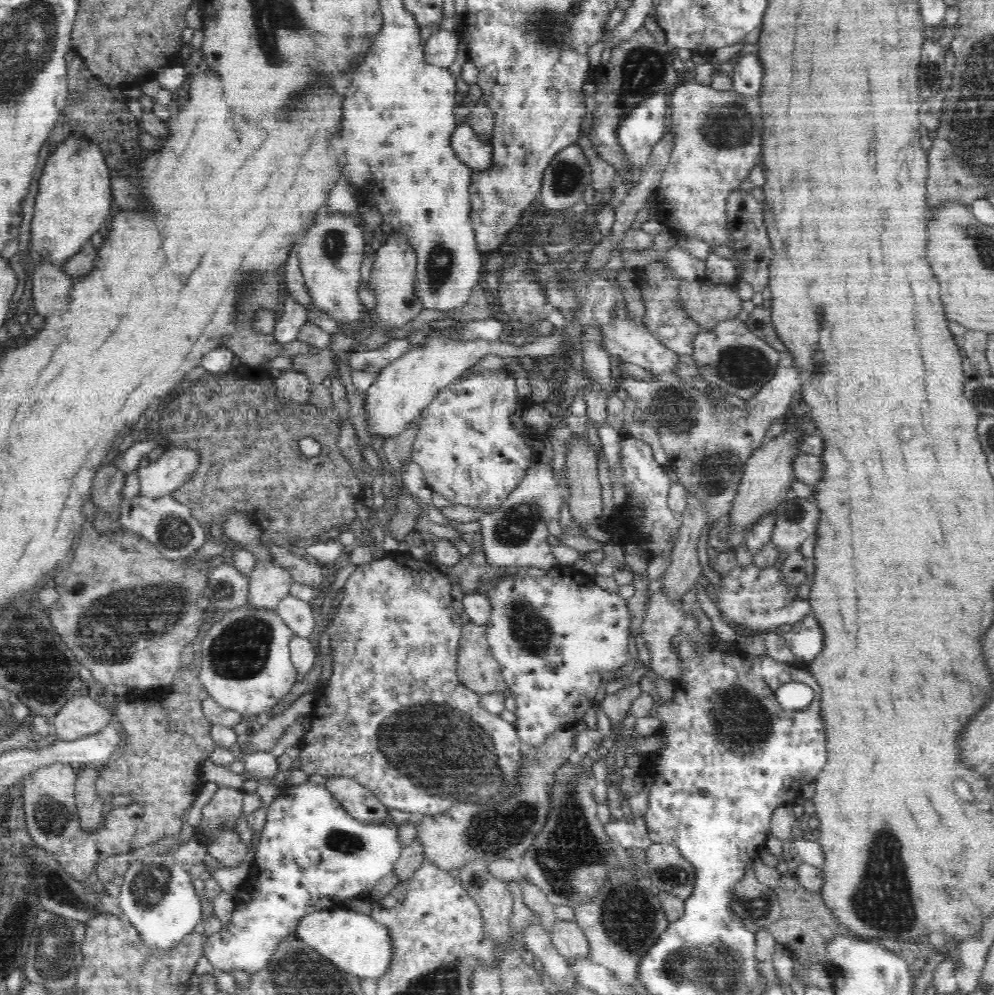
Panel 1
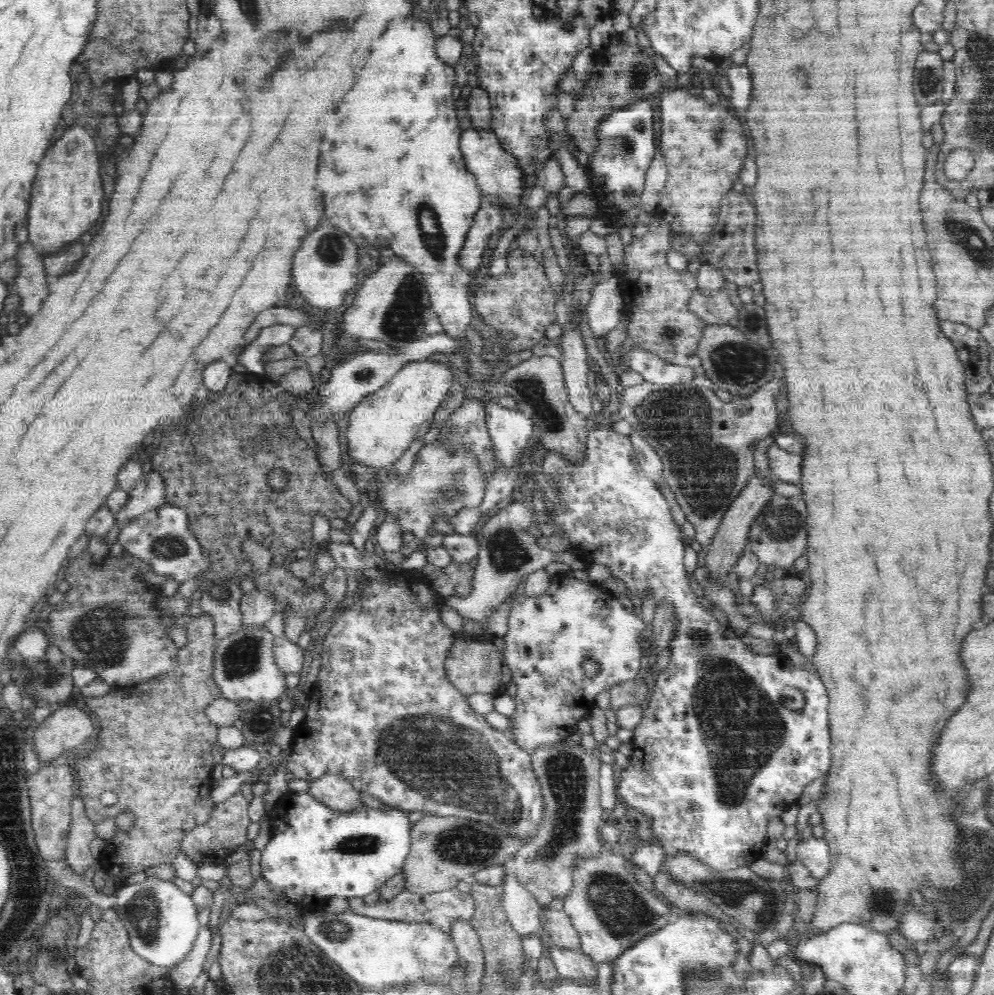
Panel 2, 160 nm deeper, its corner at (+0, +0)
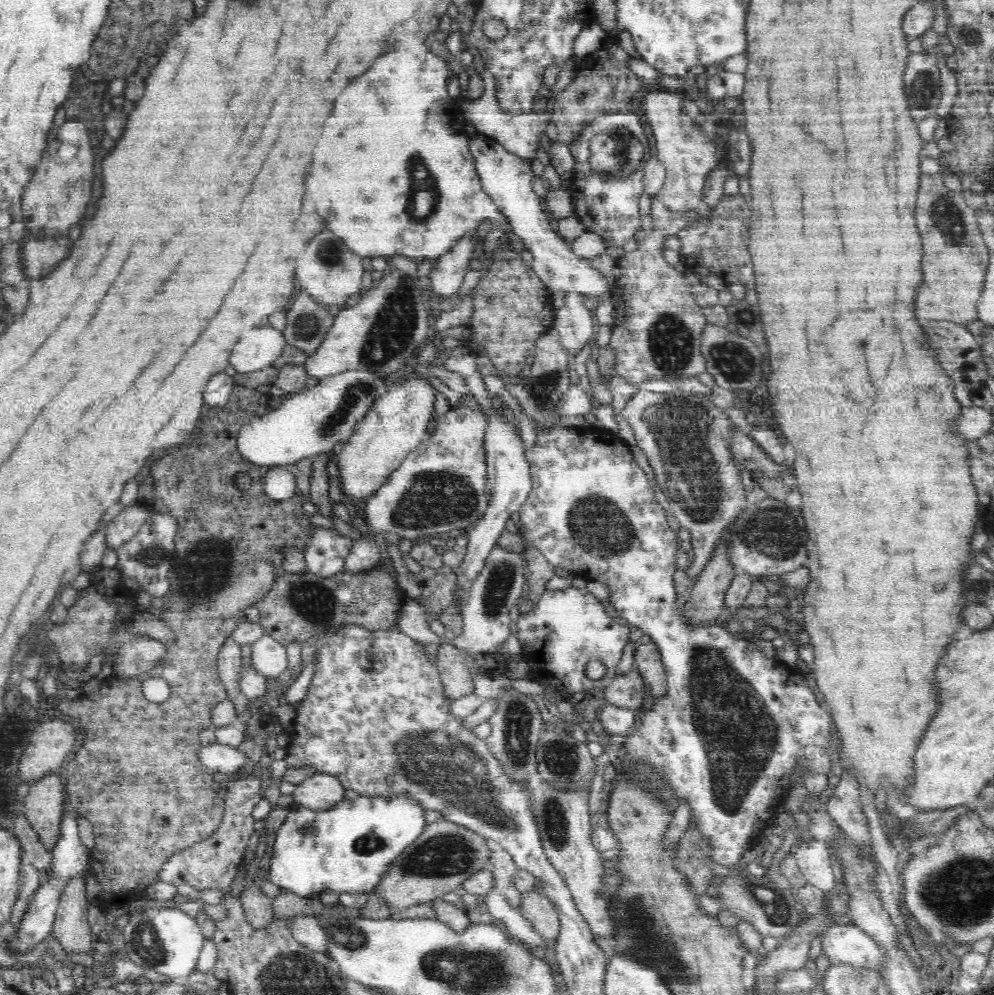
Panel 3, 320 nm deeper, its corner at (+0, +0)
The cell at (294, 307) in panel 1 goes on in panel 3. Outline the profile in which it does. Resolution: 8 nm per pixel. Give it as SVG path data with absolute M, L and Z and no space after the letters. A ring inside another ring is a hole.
M254 328L234 344L230 364L237 373L261 371L282 354L287 345L282 330L276 328Z

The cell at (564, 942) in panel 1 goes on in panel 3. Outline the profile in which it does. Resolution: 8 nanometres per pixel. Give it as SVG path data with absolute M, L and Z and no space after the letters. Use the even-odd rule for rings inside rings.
M538 892L522 893L519 911L530 921L546 944L556 942L561 930L560 917L548 898Z

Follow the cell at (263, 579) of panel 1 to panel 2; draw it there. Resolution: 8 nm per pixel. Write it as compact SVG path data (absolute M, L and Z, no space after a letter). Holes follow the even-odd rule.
M261 590L244 593L240 598L240 613L246 626L264 626L274 614L277 602L271 594Z

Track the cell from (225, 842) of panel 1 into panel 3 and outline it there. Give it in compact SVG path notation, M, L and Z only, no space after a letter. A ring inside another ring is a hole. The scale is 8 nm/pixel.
M247 875L245 883L246 888L240 896L244 914L254 929L261 929L272 920L272 899L262 894L254 881L248 880Z

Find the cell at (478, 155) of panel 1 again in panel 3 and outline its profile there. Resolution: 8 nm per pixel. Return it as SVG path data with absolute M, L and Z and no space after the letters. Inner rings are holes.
M484 135L474 138L469 148L482 189L501 215L508 219L510 230L522 238L525 250L532 253L534 274L544 282L547 292L551 295L560 290L578 292L597 300L599 304L613 300L607 279L592 267L591 259L576 256L570 245L563 238L558 238L556 231L552 230L553 219L549 214L544 214L545 209L540 208L542 200L532 190L535 175L531 164L516 154L510 154L501 142Z

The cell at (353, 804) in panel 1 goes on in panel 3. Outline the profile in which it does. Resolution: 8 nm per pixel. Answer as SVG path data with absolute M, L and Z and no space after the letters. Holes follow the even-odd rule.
M314 773L303 782L297 782L293 799L298 807L325 811L345 800L346 788L338 777L326 773Z

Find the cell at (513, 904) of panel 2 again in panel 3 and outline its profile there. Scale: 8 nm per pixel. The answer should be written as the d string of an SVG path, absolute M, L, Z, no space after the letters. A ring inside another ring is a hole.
M489 839L488 845L492 847L492 856L490 856L488 862L495 880L494 886L510 902L512 907L519 910L522 903L522 893L513 884L514 875L518 870L516 863L499 842Z

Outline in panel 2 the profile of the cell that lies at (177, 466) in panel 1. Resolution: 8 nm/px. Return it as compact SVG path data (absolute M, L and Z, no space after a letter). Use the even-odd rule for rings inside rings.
M153 470L148 474L144 473L129 493L129 499L123 508L114 514L115 522L122 529L134 518L142 516L146 511L156 510L165 503L163 476Z

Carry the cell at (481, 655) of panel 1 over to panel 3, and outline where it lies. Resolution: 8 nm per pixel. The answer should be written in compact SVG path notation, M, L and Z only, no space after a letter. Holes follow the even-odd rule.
M441 644L437 651L438 671L450 701L474 693L472 673L482 673L476 661L452 644Z

